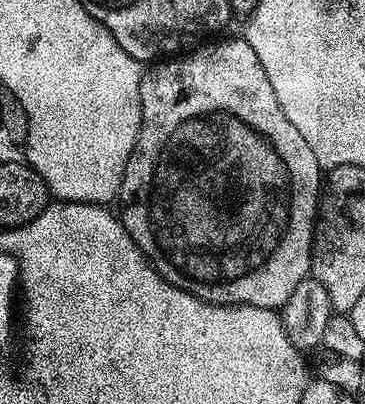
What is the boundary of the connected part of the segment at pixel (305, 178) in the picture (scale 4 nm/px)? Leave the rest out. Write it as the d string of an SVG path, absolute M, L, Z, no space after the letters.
M247 39L215 41L201 44L183 55L161 60L143 70L140 78L140 130L120 184L118 201L125 205L125 209L119 210L118 216L136 246L174 287L193 293L211 305L253 305L259 309L279 310L286 299L290 299L294 287L298 287L298 283L312 272L312 231L318 220L322 170L298 127L286 119L286 111L282 111L278 95L274 95L274 87L270 87L270 79L266 79L266 71L262 71L262 63L258 63L254 47L250 47Z

